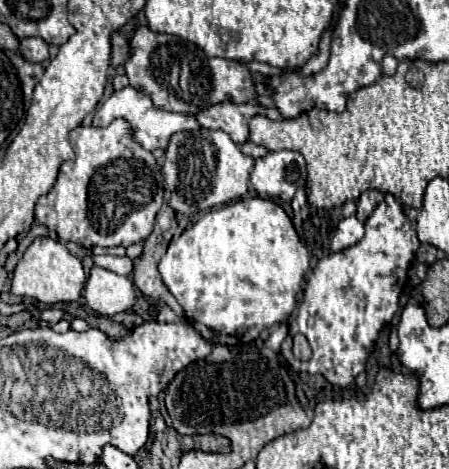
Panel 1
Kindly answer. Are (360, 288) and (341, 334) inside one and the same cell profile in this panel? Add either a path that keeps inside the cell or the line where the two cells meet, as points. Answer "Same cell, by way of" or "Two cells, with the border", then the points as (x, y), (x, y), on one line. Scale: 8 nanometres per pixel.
Same cell, by way of (352, 311)

